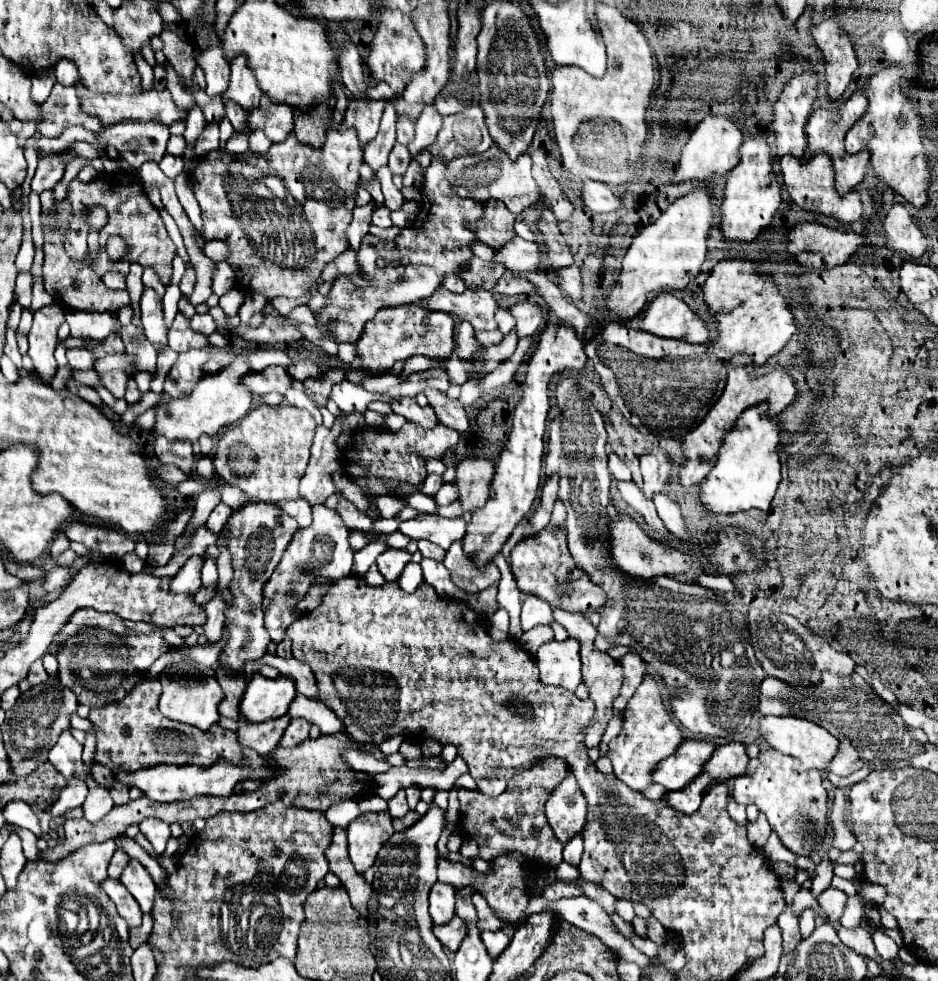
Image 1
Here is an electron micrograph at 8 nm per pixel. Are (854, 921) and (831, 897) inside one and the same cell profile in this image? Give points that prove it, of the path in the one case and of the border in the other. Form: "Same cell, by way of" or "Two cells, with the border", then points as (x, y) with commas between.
Two cells, with the border (839, 921), (843, 915), (845, 905), (849, 897)

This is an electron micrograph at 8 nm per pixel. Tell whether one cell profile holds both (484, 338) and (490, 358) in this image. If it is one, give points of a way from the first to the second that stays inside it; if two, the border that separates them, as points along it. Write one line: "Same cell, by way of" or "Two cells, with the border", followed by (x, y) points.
Two cells, with the border (485, 348), (488, 348), (493, 345), (499, 345), (503, 340), (503, 335)

